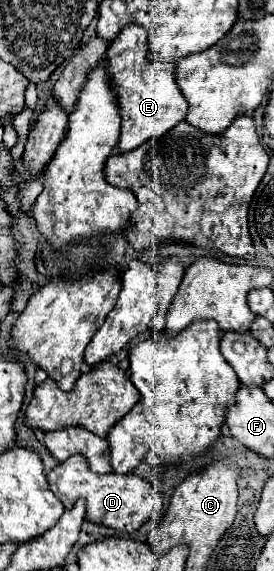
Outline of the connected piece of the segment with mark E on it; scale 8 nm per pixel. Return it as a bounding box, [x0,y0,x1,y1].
[106,25,188,153]

